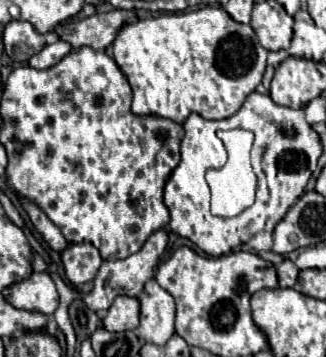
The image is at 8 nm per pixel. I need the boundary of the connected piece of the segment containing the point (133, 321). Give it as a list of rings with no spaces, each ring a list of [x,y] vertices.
[[[117,296],[103,318],[103,326],[109,332],[135,330],[137,324],[139,324],[139,300],[129,296]]]

